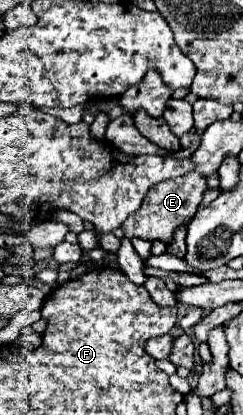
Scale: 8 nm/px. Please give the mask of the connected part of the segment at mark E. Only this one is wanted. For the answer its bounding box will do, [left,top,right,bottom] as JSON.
[122,174,206,244]

